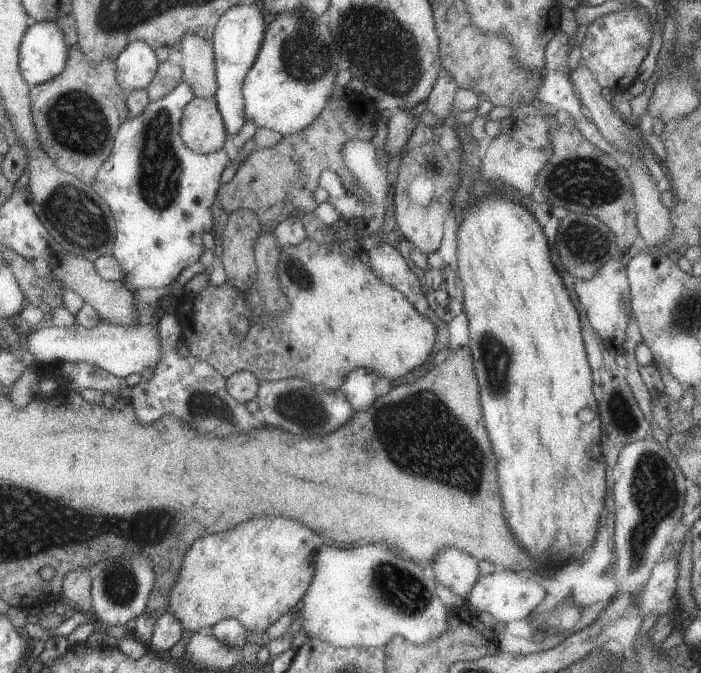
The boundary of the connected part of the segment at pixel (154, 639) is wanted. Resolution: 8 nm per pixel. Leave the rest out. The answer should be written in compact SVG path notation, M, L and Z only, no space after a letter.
M167 611L155 620L148 649L160 656L167 655L171 647L181 638L181 634L183 634L181 623L171 612Z

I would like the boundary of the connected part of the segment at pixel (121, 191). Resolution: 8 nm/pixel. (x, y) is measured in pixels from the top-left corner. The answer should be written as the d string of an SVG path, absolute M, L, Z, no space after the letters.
M181 82L169 94L149 102L139 116L119 125L111 154L99 166L92 189L105 201L115 222L111 256L119 263L122 281L130 289L163 288L203 254L202 235L212 229L211 206L220 186L221 172L230 159L225 150L200 155L183 144L179 134L184 106L194 97L191 88Z

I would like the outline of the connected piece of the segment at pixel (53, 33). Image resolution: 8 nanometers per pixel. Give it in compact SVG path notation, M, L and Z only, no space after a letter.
M56 20L34 22L19 45L18 66L28 85L50 81L64 68L69 47Z

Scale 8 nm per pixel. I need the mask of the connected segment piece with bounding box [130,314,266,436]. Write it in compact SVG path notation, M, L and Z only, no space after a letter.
M161 315L156 326L159 334L159 346L161 346L161 360L153 369L153 376L148 382L139 381L131 387L130 403L139 422L147 424L147 422L153 422L161 416L173 415L186 422L193 430L199 430L205 434L217 434L217 436L225 436L231 432L247 432L255 426L266 424L265 420L257 413L248 412L245 403L237 402L232 396L229 396L224 387L224 378L205 360L191 355L182 358L177 354L177 340L180 338L181 328L173 315Z

